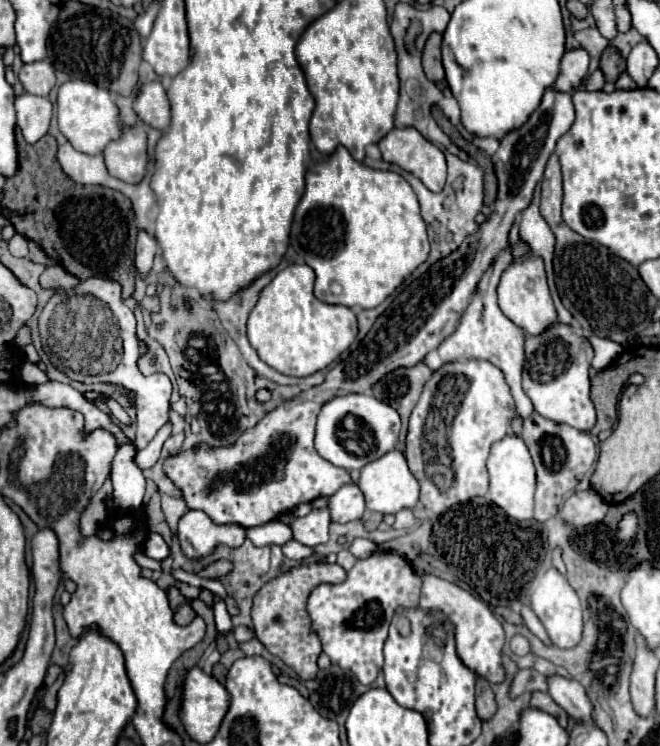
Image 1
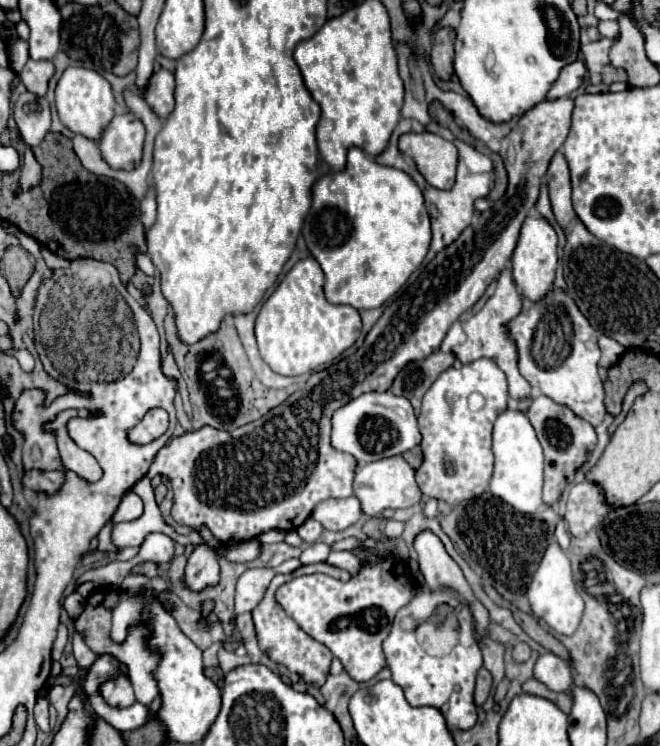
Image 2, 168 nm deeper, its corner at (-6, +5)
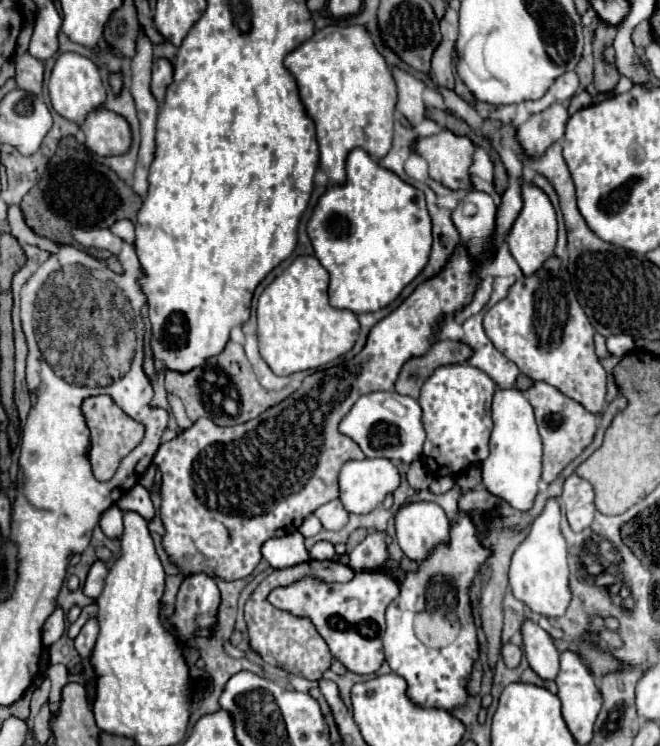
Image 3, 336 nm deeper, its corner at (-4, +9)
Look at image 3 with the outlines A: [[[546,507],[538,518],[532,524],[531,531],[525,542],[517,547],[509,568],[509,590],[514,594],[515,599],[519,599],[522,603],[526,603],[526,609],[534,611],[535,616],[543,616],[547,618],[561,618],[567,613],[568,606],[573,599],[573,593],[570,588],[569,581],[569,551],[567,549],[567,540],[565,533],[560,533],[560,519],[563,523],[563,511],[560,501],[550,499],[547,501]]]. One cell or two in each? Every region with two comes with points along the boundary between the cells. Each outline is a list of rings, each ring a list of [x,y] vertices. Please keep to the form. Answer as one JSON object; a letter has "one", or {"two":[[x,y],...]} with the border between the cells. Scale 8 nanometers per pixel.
{"A":"one"}

